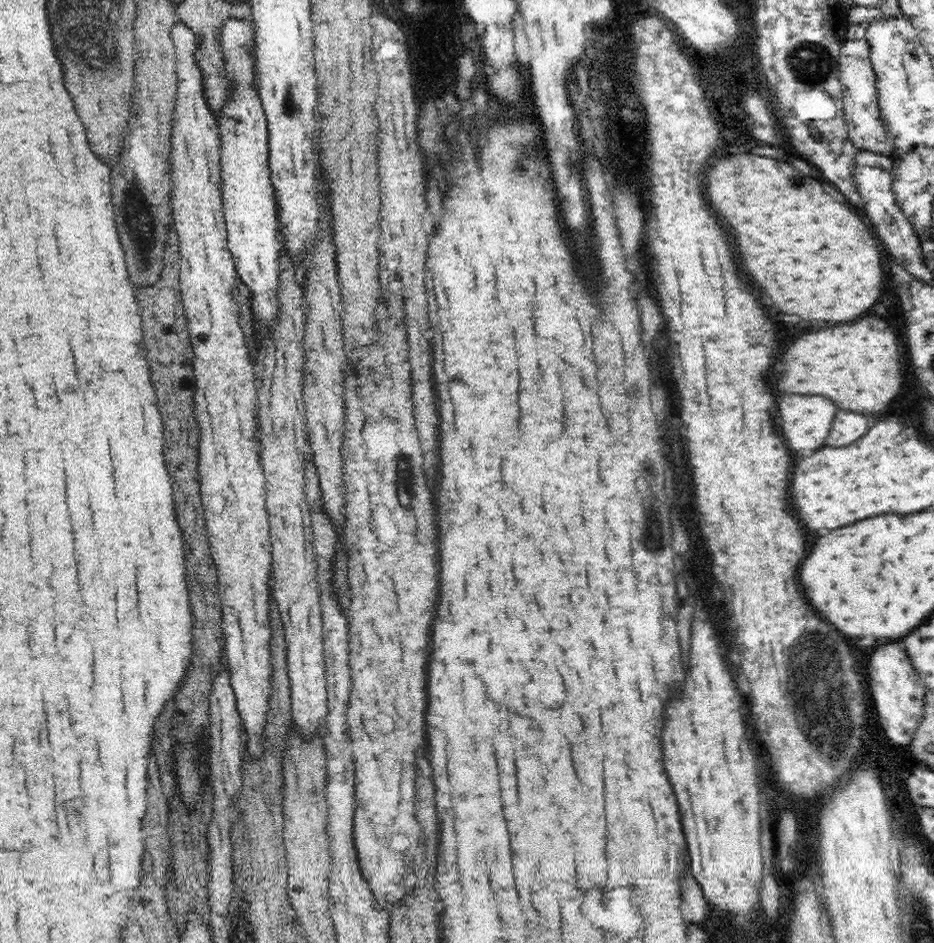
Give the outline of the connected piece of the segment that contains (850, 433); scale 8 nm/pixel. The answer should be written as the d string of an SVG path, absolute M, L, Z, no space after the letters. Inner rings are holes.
M842 410L834 422L836 424L834 424L834 430L830 432L828 446L836 446L836 448L854 444L870 430L870 418L864 414L858 414L858 412Z

